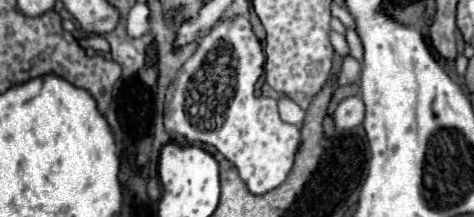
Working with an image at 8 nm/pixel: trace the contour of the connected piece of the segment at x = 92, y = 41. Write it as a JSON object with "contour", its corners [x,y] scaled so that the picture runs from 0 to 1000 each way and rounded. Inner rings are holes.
{"contour":[[[190,166],[181,184],[169,184],[169,203],[177,221],[198,221],[203,240],[228,240],[232,230],[232,203],[228,203],[228,184],[219,166]]]}

